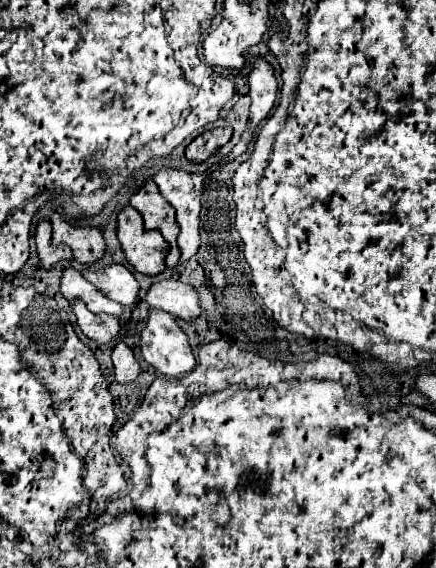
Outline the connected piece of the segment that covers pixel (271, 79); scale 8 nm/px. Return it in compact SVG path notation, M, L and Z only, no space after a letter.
M255 60L255 66L249 74L249 94L251 94L249 128L245 130L241 142L233 150L233 152L241 152L241 154L247 152L249 142L253 140L253 134L255 134L259 122L265 120L269 110L275 106L277 78L273 76L273 68L265 60Z

